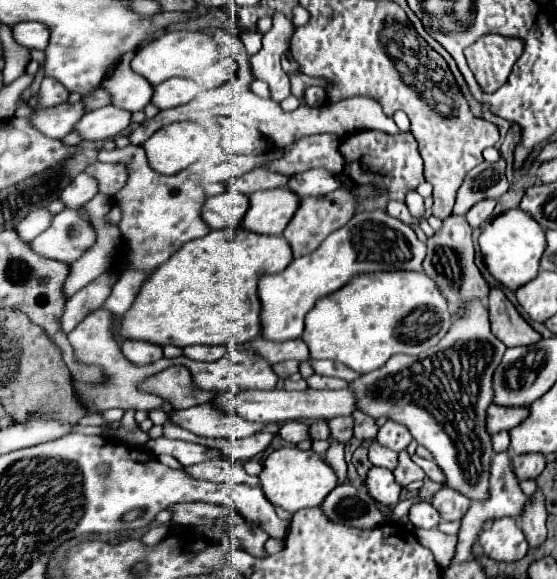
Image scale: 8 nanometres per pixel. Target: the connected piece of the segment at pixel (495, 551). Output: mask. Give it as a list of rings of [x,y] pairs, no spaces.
[[[500,518],[478,538],[484,554],[496,562],[516,562],[526,556],[528,544],[514,518]]]

